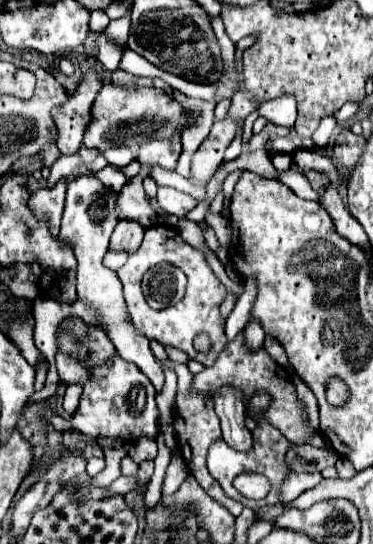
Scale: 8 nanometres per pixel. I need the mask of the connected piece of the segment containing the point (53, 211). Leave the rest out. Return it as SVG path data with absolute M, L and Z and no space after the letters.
M60 179L52 189L36 191L36 201L40 201L40 205L30 205L28 201L28 207L36 215L36 219L48 221L52 237L60 233L60 215L64 211L64 197L66 197L66 181Z

